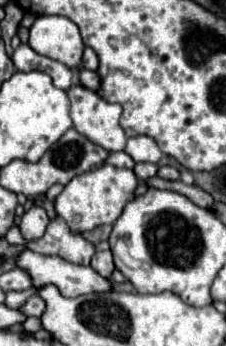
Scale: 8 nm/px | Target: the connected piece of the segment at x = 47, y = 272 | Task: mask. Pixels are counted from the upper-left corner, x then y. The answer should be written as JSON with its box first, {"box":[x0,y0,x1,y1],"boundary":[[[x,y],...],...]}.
{"box":[18,250,114,296],"boundary":[[[24,250],[18,256],[18,266],[30,274],[34,286],[56,284],[64,296],[114,290],[112,282],[90,266],[76,266],[56,256],[42,256],[32,250]]]}

